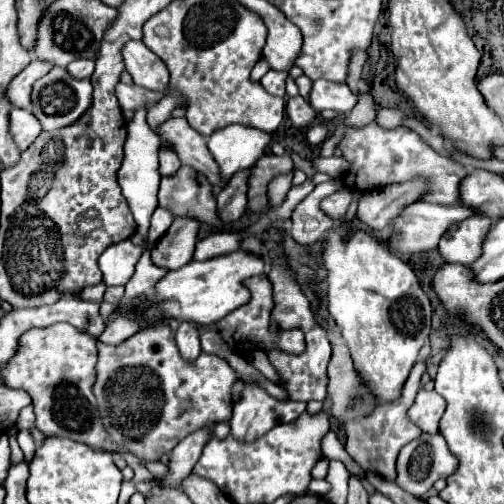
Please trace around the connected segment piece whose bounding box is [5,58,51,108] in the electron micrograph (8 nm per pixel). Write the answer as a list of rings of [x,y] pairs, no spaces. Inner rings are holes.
[[[33,58],[31,64],[25,70],[21,70],[5,90],[5,98],[11,102],[11,106],[29,108],[31,86],[35,84],[35,80],[39,80],[43,74],[47,74],[47,70],[51,70],[49,62],[39,62]]]

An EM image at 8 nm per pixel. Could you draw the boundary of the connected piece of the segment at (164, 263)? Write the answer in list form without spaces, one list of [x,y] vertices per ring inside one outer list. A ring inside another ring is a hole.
[[[175,218],[167,234],[151,248],[151,260],[165,270],[177,270],[193,260],[199,224],[193,218]]]

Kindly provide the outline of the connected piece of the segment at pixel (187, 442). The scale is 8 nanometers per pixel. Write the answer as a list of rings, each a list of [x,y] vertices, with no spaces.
[[[207,424],[207,426],[191,432],[189,436],[185,436],[171,452],[171,464],[169,464],[171,472],[169,472],[169,476],[161,478],[161,482],[165,482],[167,486],[181,486],[181,480],[193,470],[203,448],[211,440],[211,434],[213,434],[213,428]]]

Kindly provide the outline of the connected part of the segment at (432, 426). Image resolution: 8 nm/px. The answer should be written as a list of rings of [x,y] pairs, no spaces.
[[[419,390],[415,404],[409,410],[409,418],[421,426],[423,432],[437,432],[437,424],[445,412],[445,400],[443,396],[435,392]]]

